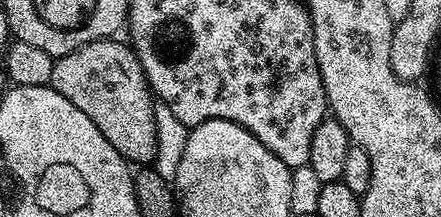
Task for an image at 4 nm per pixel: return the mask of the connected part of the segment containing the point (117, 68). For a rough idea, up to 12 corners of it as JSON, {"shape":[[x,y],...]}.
{"shape":[[120,38],[54,58],[50,87],[130,164],[152,164],[155,96]]}

